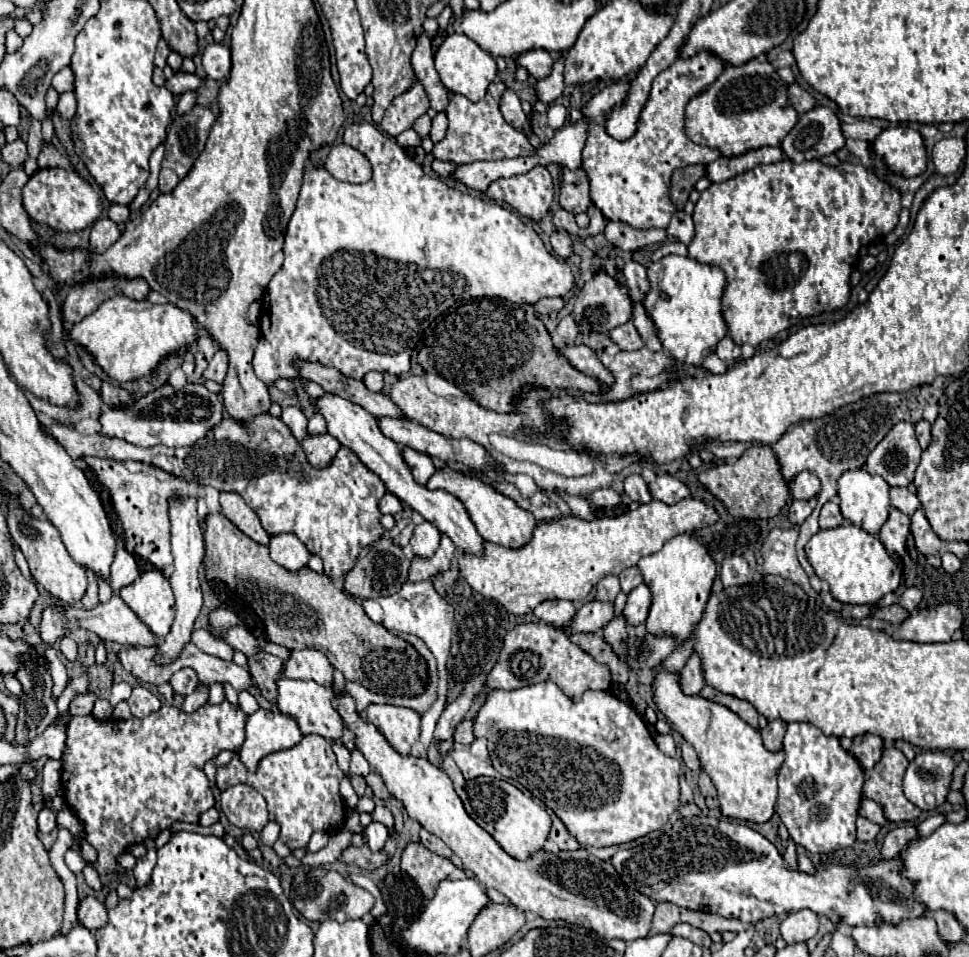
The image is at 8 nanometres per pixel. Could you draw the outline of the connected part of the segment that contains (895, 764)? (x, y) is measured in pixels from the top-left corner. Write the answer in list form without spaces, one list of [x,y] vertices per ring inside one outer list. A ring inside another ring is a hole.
[[[895,747],[883,749],[881,761],[865,771],[865,787],[863,795],[877,805],[883,807],[883,813],[889,821],[901,823],[901,821],[917,821],[921,815],[921,809],[915,807],[905,795],[903,795],[903,773],[909,765],[909,759]]]

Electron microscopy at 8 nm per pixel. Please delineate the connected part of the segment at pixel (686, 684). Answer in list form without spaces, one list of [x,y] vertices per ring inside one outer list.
[[[691,655],[685,667],[679,671],[679,685],[685,695],[697,695],[703,689],[705,681],[701,679],[701,661],[697,655]]]

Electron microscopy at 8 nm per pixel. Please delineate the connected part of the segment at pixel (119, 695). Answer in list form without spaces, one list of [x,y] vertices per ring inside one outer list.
[[[119,681],[119,683],[115,683],[111,687],[111,699],[109,699],[109,703],[117,705],[119,701],[127,701],[129,697],[131,697],[131,685],[125,683],[125,681]]]

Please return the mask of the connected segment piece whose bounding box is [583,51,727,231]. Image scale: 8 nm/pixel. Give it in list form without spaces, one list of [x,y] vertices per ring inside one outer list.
[[[701,51],[691,59],[677,59],[655,77],[649,101],[641,111],[637,133],[623,143],[605,133],[601,117],[585,111],[591,125],[583,147],[583,167],[591,181],[591,199],[609,221],[623,221],[639,231],[653,227],[665,229],[675,213],[675,205],[669,199],[673,171],[693,163],[709,165],[723,157],[719,149],[697,145],[685,135],[683,115],[687,103],[701,95],[723,73],[725,65],[721,57],[709,51]]]

